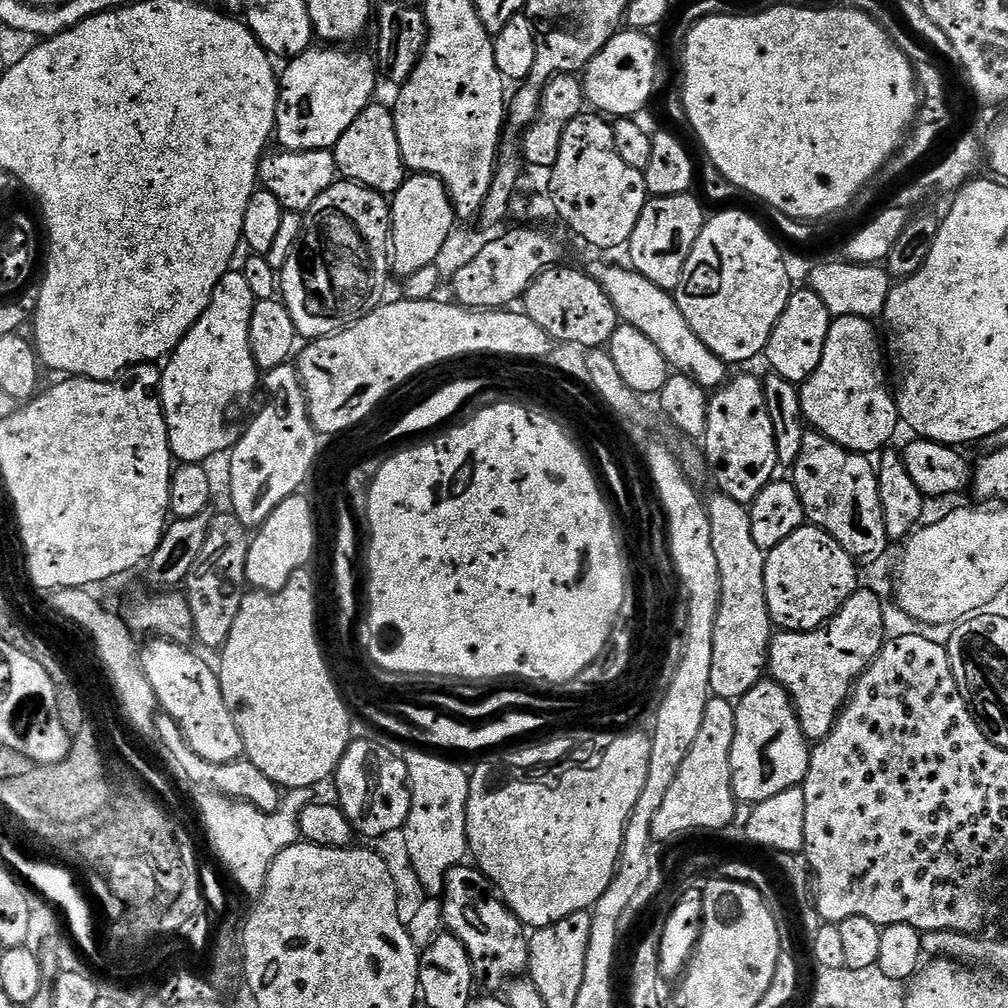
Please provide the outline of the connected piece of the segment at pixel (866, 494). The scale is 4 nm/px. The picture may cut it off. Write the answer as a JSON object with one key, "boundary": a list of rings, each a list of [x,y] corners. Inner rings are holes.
{"boundary":[[[815,430],[805,431],[802,438],[802,454],[798,454],[798,462],[790,469],[790,479],[798,490],[798,498],[802,498],[804,515],[809,525],[821,528],[824,532],[829,532],[850,554],[857,565],[876,564],[884,556],[884,551],[890,547],[890,541],[886,534],[886,522],[884,521],[884,511],[880,501],[880,487],[876,481],[878,472],[867,455],[852,452],[848,448],[838,446],[830,438]]]}

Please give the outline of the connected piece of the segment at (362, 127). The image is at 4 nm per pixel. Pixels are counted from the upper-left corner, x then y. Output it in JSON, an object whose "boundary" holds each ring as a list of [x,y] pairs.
{"boundary":[[[379,102],[369,104],[362,114],[358,114],[358,118],[354,118],[350,130],[338,138],[334,151],[336,171],[345,180],[365,184],[367,188],[385,194],[395,194],[404,184],[406,169],[398,146],[396,117],[391,107],[383,108]]]}

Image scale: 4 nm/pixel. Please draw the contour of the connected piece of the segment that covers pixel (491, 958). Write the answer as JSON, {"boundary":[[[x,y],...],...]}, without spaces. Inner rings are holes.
{"boundary":[[[451,868],[444,883],[442,903],[447,931],[458,937],[462,946],[466,946],[472,959],[472,975],[475,983],[484,987],[481,989],[492,994],[499,993],[511,980],[527,973],[529,937],[525,925],[500,899],[479,868]]]}

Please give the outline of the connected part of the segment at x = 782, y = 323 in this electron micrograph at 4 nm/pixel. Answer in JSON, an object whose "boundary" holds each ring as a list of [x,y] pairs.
{"boundary":[[[811,290],[793,291],[791,298],[786,302],[786,310],[782,310],[782,318],[778,318],[778,322],[774,326],[774,330],[768,339],[768,347],[766,349],[766,357],[768,356],[768,364],[773,373],[782,378],[786,378],[791,384],[800,386],[808,377],[814,374],[814,370],[818,366],[818,362],[822,362],[822,350],[826,346],[826,334],[830,330],[834,317],[826,310],[826,306],[822,306],[822,298],[818,298],[818,294],[814,294]]]}

